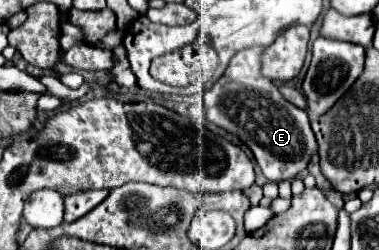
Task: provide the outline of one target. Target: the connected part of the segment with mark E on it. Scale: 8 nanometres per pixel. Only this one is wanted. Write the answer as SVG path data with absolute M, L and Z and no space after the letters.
M252 47L236 53L224 75L204 93L204 107L210 123L236 135L250 147L268 181L292 181L306 173L318 145L306 111L286 101L278 87L260 73L264 51L266 47Z

